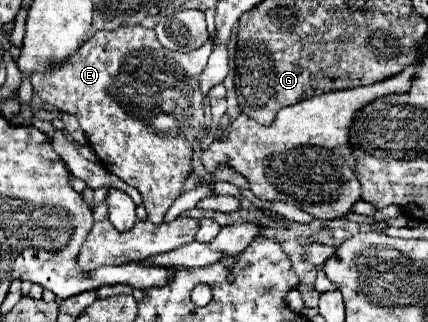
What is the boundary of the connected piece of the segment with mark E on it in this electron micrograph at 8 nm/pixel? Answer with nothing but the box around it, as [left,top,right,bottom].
[31,26,211,224]

